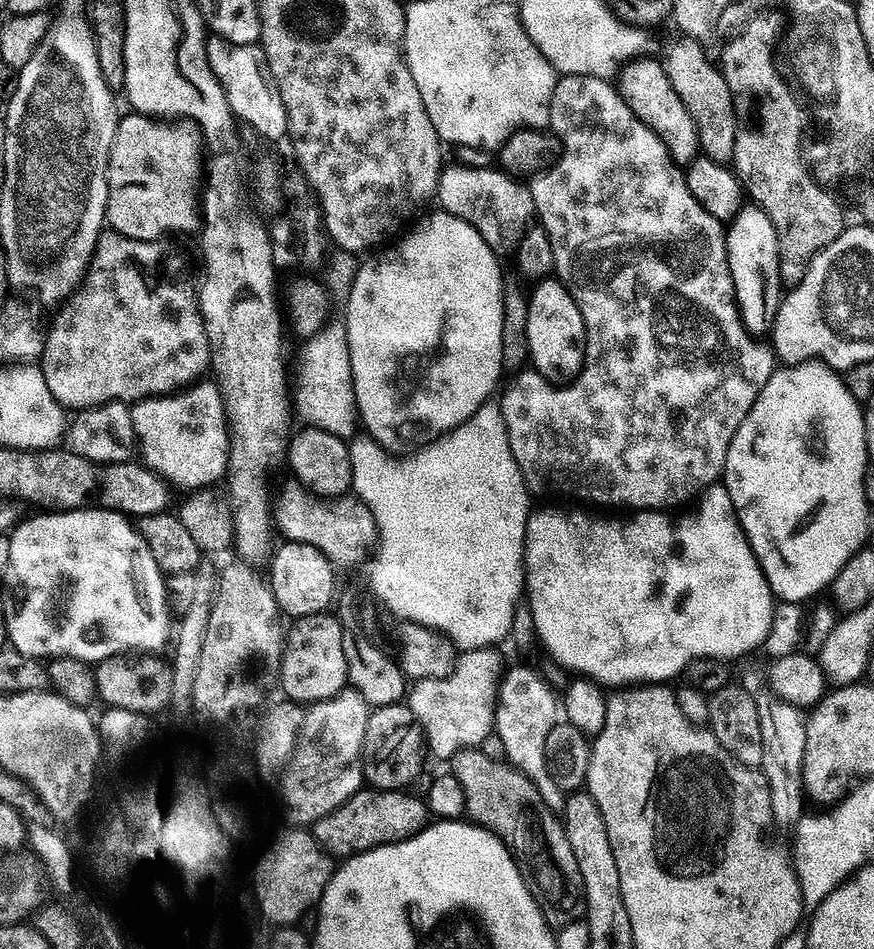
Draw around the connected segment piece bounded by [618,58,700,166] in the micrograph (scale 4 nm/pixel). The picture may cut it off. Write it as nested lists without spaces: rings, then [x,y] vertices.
[[[633,58],[623,65],[618,72],[618,91],[620,97],[634,110],[634,114],[666,146],[672,155],[672,161],[681,166],[687,166],[700,152],[698,142],[698,126],[694,126],[694,118],[690,118],[690,110],[682,106],[682,98],[674,86],[670,86],[670,78],[666,74],[663,63],[659,59],[642,60]]]

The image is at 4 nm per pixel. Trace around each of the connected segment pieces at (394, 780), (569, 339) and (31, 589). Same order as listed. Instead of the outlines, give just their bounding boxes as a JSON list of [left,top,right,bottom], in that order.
[[364,703,426,790],[526,278,586,386],[6,506,170,662]]

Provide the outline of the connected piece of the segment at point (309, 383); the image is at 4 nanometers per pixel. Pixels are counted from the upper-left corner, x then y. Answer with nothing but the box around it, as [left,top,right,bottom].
[294,322,358,438]

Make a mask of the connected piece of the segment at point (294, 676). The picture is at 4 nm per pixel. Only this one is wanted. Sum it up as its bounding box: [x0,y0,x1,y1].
[279,611,348,702]

